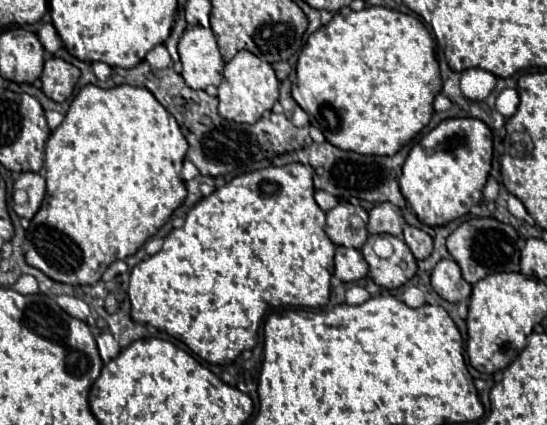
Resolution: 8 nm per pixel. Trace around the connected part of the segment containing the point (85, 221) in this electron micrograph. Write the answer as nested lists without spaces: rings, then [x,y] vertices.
[[[84,86],[80,94],[74,98],[70,110],[66,112],[66,120],[50,134],[46,142],[46,152],[44,152],[44,168],[46,168],[46,194],[48,202],[42,202],[38,214],[32,218],[32,234],[28,234],[28,244],[26,244],[26,262],[38,270],[42,270],[48,278],[64,284],[96,284],[106,268],[116,262],[124,260],[126,256],[136,254],[136,250],[150,238],[154,236],[166,220],[172,216],[172,212],[184,202],[186,198],[186,186],[180,178],[180,164],[184,162],[188,152],[188,142],[180,132],[180,126],[176,124],[174,116],[142,86],[116,86],[110,90],[102,90],[98,86]]]

